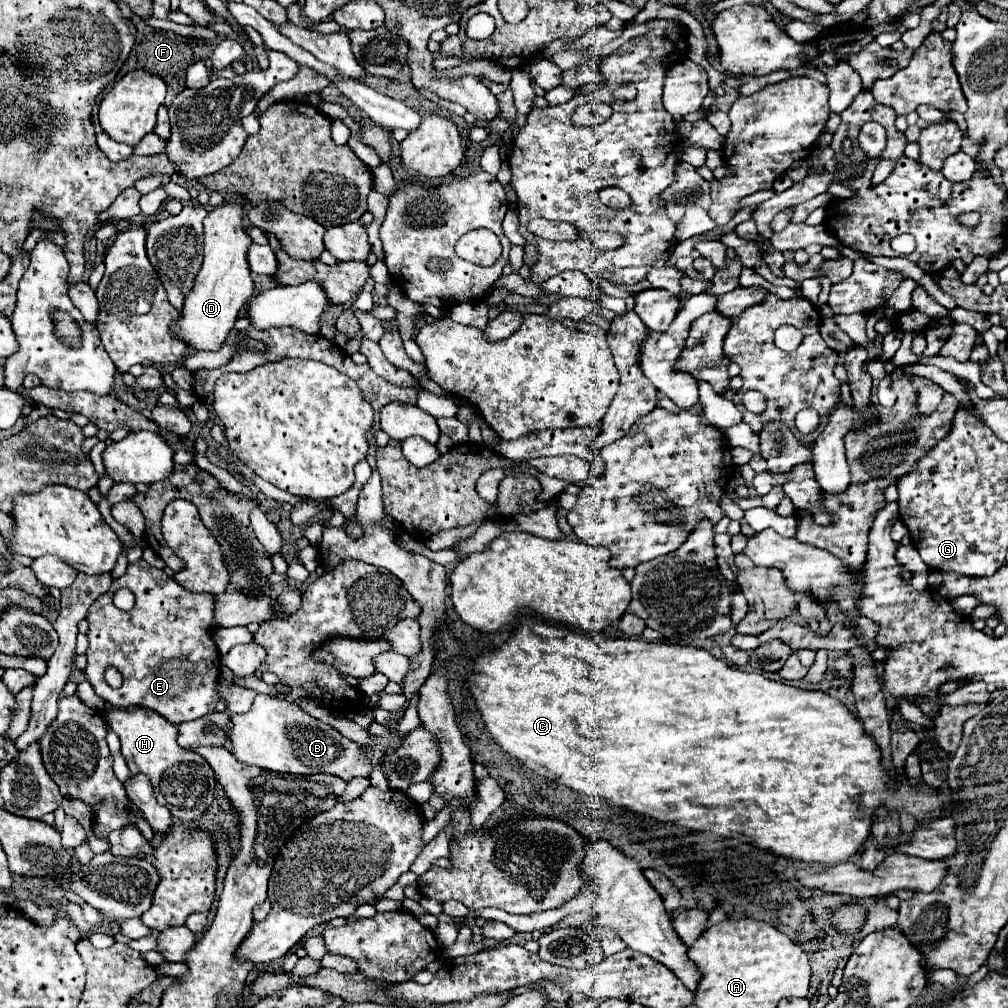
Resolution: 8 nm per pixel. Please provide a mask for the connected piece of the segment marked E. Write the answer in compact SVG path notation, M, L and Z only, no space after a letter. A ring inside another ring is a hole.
M138 560L136 564L130 564L126 574L114 580L108 592L102 594L90 606L86 622L90 626L88 630L90 646L86 650L88 664L84 672L102 700L110 702L116 708L130 708L130 706L150 708L176 726L182 722L196 720L208 712L214 712L218 704L218 676L220 676L220 652L212 638L214 630L218 628L214 622L214 594L194 594L182 588L162 570L148 566L144 560ZM120 588L128 588L136 596L136 604L130 612L122 612L112 604L112 598ZM108 666L116 666L124 678L118 690L110 688L104 682L104 670Z

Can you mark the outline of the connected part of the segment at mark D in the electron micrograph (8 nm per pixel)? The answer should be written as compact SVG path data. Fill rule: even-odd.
M238 194L226 204L212 208L212 212L204 218L204 262L190 296L184 300L182 318L172 326L172 332L186 344L194 346L196 352L218 350L228 332L234 328L238 312L254 294L254 282L246 262L246 250L252 246L252 240L246 234L244 202L246 198Z

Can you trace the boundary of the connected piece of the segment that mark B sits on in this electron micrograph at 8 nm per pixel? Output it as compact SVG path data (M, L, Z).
M258 694L250 712L232 716L232 754L250 766L258 766L272 772L290 774L316 774L330 772L350 782L356 776L368 776L372 772L370 756L362 746L344 738L332 726L302 712L298 704L290 704L280 698L268 698Z

